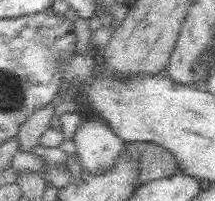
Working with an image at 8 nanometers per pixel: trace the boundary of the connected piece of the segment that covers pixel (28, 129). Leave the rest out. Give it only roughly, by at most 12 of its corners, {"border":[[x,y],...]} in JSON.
{"border":[[55,100],[41,105],[21,123],[19,150],[39,144],[49,127]]}

